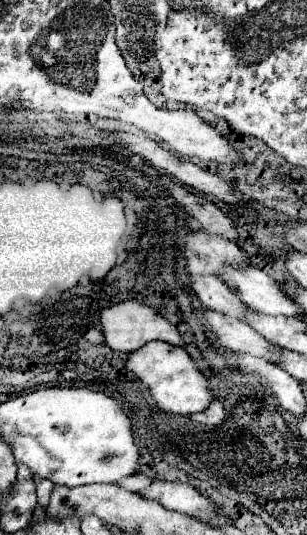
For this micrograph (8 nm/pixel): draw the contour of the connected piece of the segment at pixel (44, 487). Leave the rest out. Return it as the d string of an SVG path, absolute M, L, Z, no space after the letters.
M34 476L34 480L36 480L36 488L38 488L38 506L46 510L48 502L50 502L52 482L50 482L50 480L44 480L44 482L42 482L42 478L36 478L36 476Z

